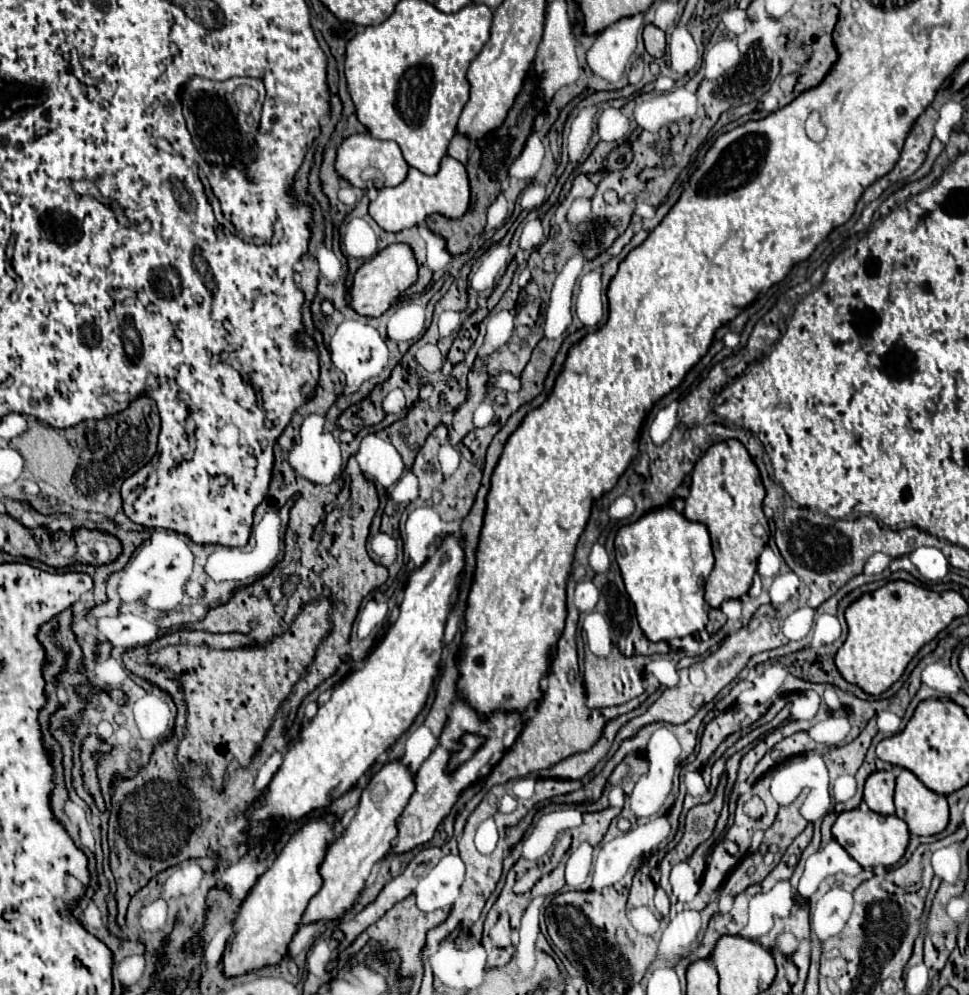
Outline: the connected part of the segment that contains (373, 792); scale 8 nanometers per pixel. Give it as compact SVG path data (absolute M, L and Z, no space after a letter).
M393 761L385 765L377 775L373 775L369 785L361 793L355 817L325 851L325 859L319 867L323 885L319 893L309 901L301 925L317 923L317 921L339 921L345 917L345 913L359 899L373 865L389 853L391 843L397 837L395 821L405 809L413 791L415 791L413 777L401 765L401 761Z

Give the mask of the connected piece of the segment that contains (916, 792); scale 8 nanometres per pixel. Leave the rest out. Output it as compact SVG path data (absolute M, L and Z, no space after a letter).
M901 769L901 773L897 775L897 785L895 785L895 815L907 823L913 835L935 835L947 827L949 807L947 807L945 795L933 793L911 771Z

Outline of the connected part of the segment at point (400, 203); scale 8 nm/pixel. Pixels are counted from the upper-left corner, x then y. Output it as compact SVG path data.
M445 157L441 159L441 167L435 175L429 177L417 169L409 169L401 185L381 189L377 199L369 203L369 215L381 229L397 233L407 227L423 223L433 213L441 213L447 219L459 219L467 211L467 207L469 207L469 179L465 167L457 159Z

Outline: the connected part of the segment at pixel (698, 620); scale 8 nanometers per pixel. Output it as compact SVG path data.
M671 505L651 509L635 523L625 525L617 531L615 555L625 581L625 589L635 603L639 625L649 641L669 641L673 637L685 637L705 629L707 609L703 599L703 587L699 585L699 581L705 581L713 569L713 549L709 531L703 523L685 519L685 515L675 511Z

